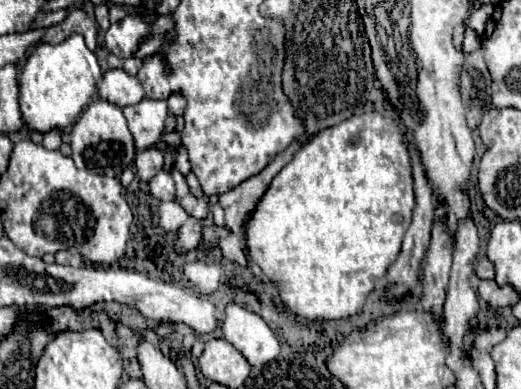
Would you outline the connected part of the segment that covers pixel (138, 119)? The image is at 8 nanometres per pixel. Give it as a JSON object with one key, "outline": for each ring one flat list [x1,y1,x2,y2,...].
{"outline":[[145,98,139,104,131,106,131,112,127,112,125,108,123,114,127,116,135,147,139,152,157,144,167,144,173,150,181,146,181,136,177,130,165,132,165,120,169,116,167,100]]}

